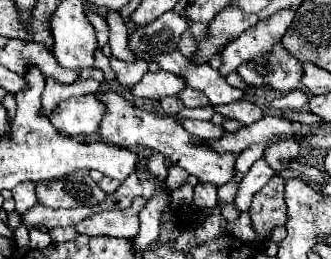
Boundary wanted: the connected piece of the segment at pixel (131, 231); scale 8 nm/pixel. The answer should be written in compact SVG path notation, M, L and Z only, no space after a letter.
M144 198L134 199L132 207L128 209L112 209L112 211L98 211L82 223L76 223L76 231L84 235L112 235L112 237L124 237L134 239L138 235L138 214L146 205Z

